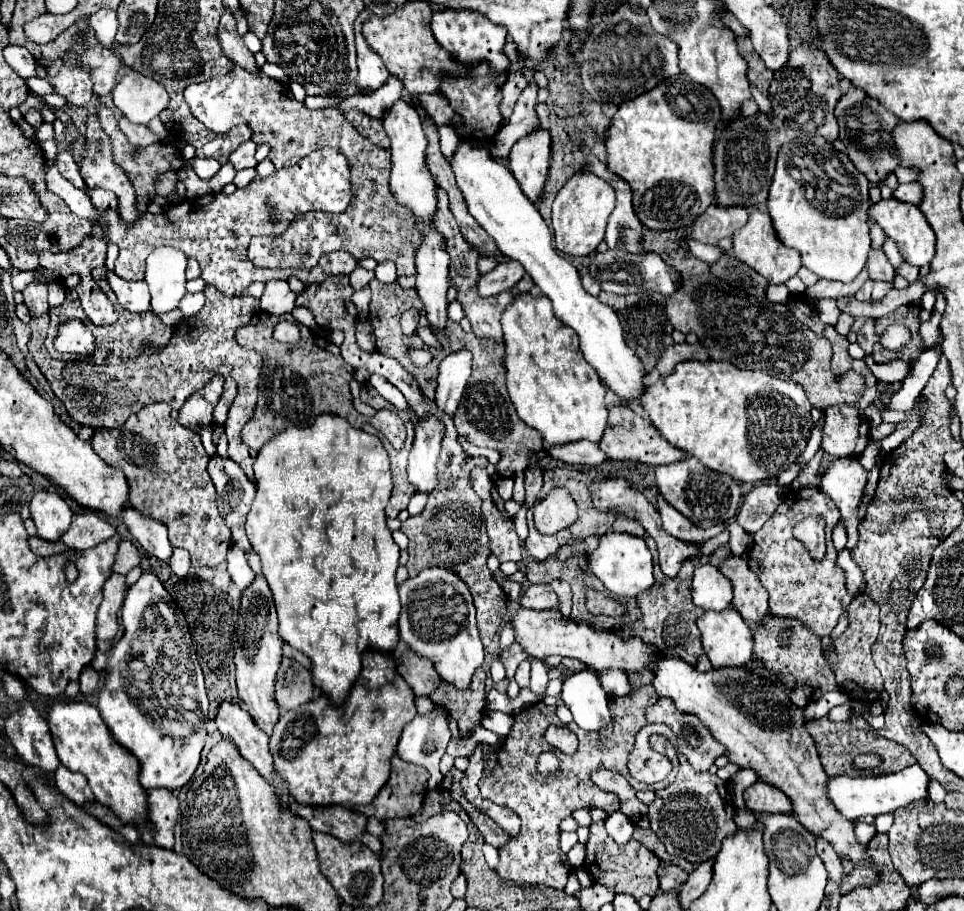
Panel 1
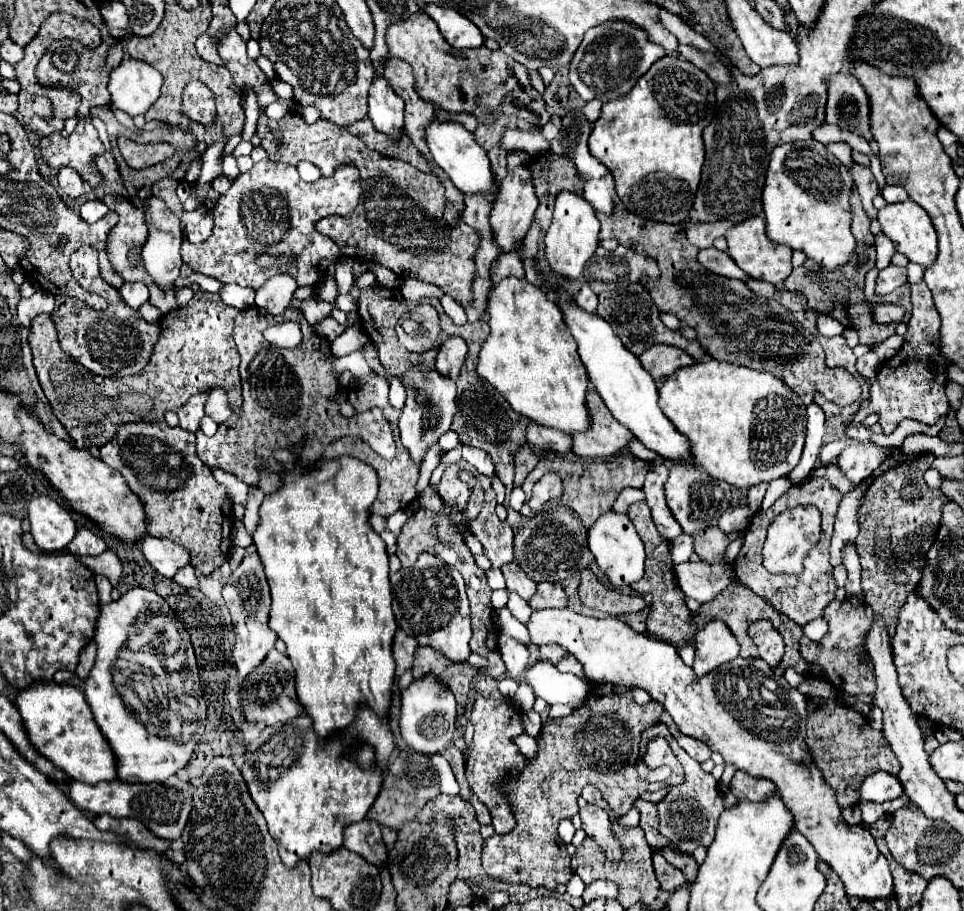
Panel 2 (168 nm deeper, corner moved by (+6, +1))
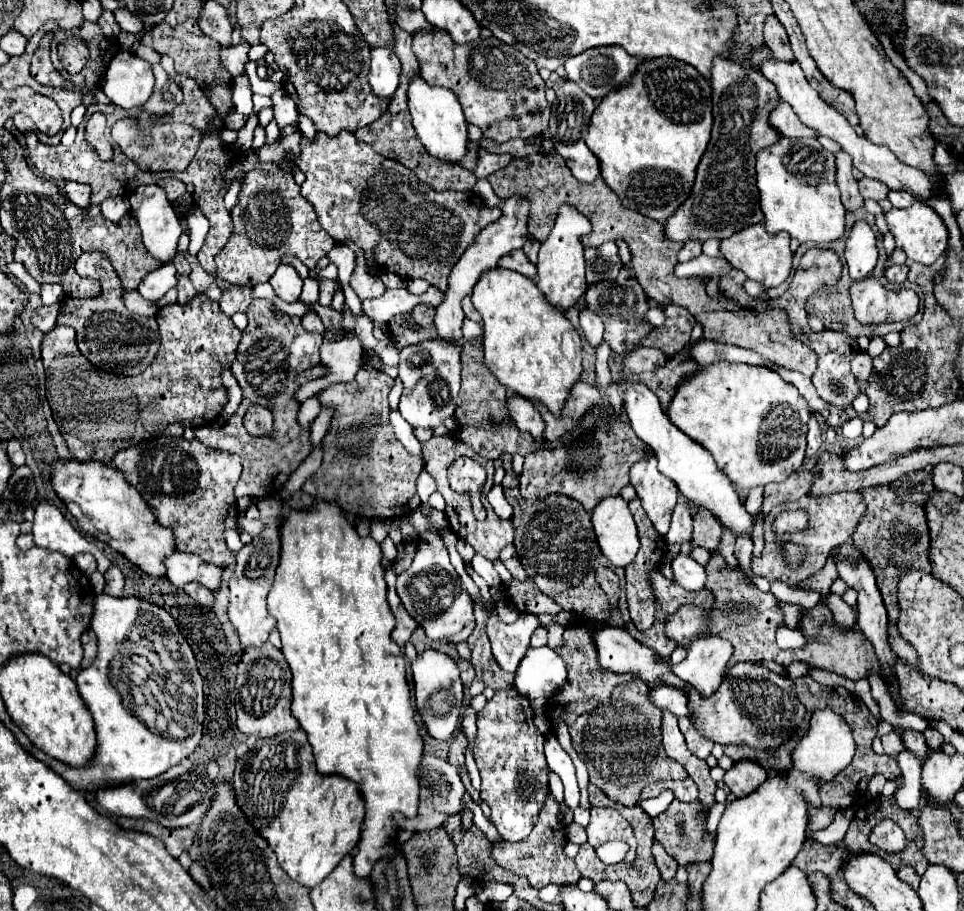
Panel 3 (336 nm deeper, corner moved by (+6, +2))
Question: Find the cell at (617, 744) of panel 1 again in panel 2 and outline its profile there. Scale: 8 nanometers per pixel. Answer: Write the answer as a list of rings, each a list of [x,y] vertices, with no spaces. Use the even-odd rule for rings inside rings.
[[[598,685],[592,693],[592,709],[590,709],[590,703],[586,703],[580,709],[574,709],[564,719],[548,719],[542,725],[540,735],[536,737],[536,743],[538,743],[536,759],[528,759],[528,766],[522,770],[516,769],[512,777],[508,779],[508,783],[504,785],[504,797],[508,805],[512,807],[516,827],[506,835],[492,835],[488,837],[488,841],[484,841],[484,851],[482,851],[484,871],[490,877],[504,883],[526,883],[532,887],[546,887],[546,889],[556,889],[556,885],[568,883],[568,879],[572,877],[570,855],[566,847],[560,847],[560,841],[556,841],[558,823],[576,813],[576,799],[580,797],[586,785],[594,785],[596,789],[600,789],[604,801],[610,805],[610,809],[616,815],[628,813],[632,801],[642,791],[648,791],[648,789],[654,791],[654,785],[648,785],[636,777],[636,771],[632,769],[632,765],[638,755],[640,733],[648,725],[658,723],[658,717],[662,711],[664,707],[656,701],[638,705],[632,699],[630,689],[624,689],[620,685]]]

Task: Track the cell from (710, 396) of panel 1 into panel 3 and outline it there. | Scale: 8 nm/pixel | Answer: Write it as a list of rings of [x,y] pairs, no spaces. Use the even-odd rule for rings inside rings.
[[[710,364],[696,376],[690,376],[680,384],[670,408],[670,422],[706,448],[716,464],[728,474],[738,490],[752,490],[756,486],[766,486],[770,482],[784,482],[792,472],[800,470],[806,452],[806,422],[810,410],[806,400],[794,388],[794,384],[784,382],[774,370],[750,364]]]

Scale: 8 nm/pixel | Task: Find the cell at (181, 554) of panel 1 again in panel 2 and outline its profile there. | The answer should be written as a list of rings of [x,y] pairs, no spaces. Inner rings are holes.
[[[186,565],[186,567],[178,569],[178,571],[176,571],[176,575],[174,575],[174,581],[176,581],[176,583],[180,583],[182,587],[198,587],[196,573],[194,573],[194,569],[192,569],[190,565]]]

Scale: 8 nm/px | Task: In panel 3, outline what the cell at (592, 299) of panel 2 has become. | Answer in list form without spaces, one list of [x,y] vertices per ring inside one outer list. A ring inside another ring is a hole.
[[[586,308],[580,312],[580,328],[582,328],[582,334],[586,336],[586,340],[592,348],[596,348],[602,342],[604,324],[594,312],[588,312]]]

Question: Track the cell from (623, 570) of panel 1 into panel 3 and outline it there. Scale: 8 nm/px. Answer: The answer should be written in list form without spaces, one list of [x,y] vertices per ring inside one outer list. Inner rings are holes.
[[[606,496],[592,510],[592,524],[602,554],[614,566],[628,566],[640,548],[638,530],[622,496]]]

